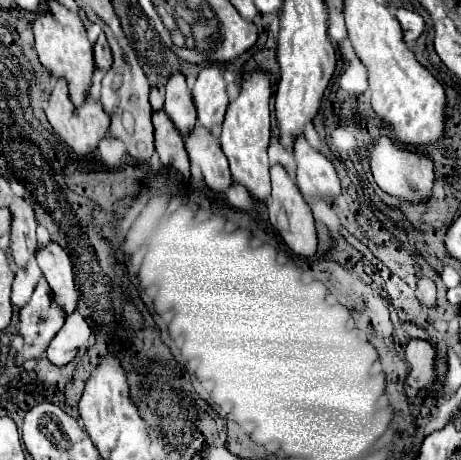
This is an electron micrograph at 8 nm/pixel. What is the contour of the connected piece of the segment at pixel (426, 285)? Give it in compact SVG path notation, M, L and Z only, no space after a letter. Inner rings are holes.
M420 277L418 279L418 291L422 293L426 305L434 307L434 303L436 303L436 285L434 285L434 281L430 281L426 277Z

